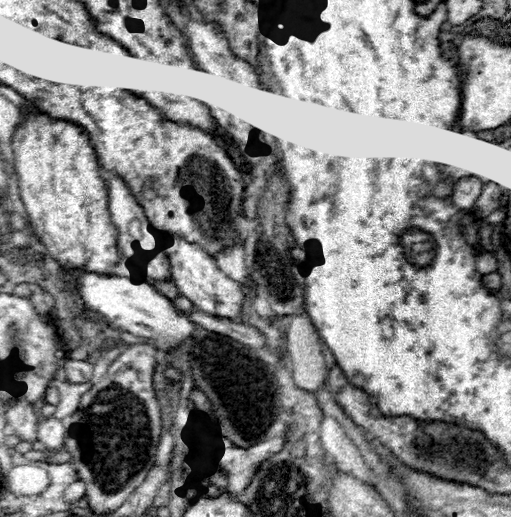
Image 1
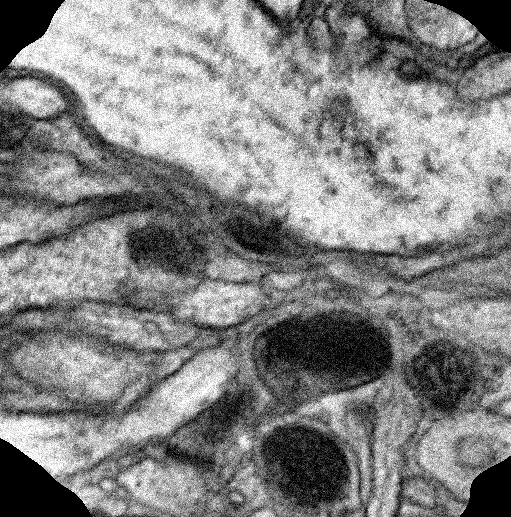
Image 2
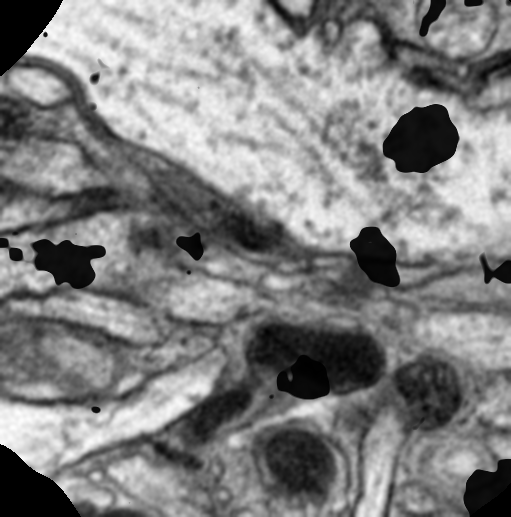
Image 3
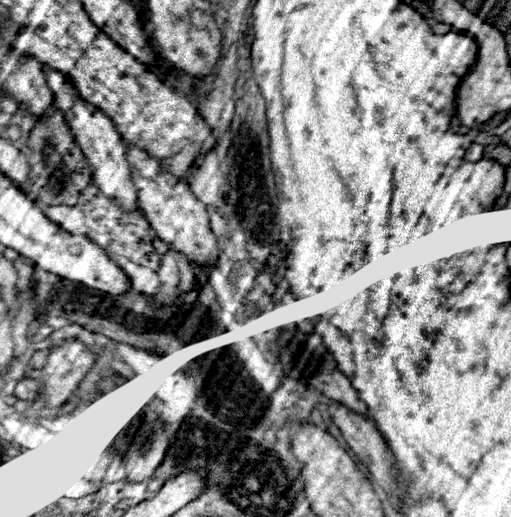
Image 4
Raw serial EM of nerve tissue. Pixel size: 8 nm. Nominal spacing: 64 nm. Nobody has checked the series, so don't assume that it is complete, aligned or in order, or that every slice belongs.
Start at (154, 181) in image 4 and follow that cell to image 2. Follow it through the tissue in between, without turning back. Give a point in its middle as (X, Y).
(218, 304)

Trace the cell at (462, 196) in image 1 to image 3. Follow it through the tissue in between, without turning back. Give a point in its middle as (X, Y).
(333, 30)

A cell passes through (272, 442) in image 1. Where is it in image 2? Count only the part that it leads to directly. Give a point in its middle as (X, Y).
(399, 412)

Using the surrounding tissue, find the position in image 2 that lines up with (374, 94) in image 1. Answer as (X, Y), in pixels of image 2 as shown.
(207, 79)

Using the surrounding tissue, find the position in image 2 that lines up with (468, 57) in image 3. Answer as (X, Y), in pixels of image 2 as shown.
(457, 47)

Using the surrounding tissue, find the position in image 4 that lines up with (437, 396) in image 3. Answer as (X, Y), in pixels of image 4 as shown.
(274, 497)

